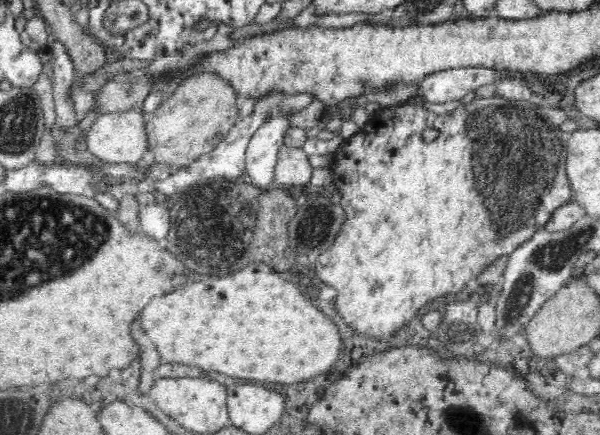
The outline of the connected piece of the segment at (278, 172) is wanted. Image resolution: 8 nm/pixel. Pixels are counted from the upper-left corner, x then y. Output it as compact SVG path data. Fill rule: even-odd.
M284 143L278 152L273 180L281 185L308 187L312 172L314 168L306 152L301 147Z

